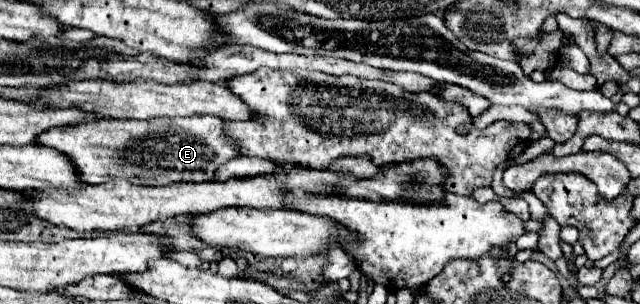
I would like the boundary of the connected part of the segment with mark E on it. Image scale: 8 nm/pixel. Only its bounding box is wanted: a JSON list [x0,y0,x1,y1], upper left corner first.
[37,116,239,186]

